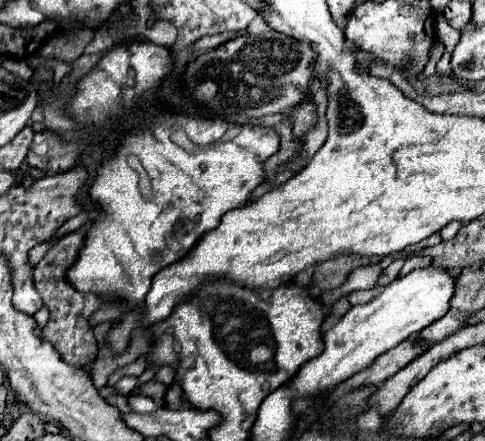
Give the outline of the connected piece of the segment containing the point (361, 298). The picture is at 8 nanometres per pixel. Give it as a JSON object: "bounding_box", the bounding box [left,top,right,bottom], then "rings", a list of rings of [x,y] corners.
{"bounding_box":[350,287,384,305],"rings":[[[376,287],[376,289],[368,289],[368,291],[354,291],[350,293],[350,303],[352,305],[360,305],[360,303],[366,303],[370,299],[374,299],[384,287]]]}

